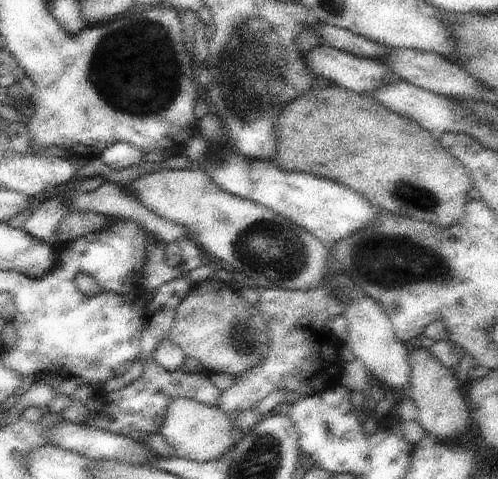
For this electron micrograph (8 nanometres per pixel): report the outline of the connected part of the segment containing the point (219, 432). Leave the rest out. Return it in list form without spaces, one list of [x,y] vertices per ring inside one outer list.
[[[177,397],[169,403],[167,416],[159,433],[174,449],[174,456],[190,461],[207,462],[223,458],[235,446],[235,440],[232,438],[232,420],[232,416],[223,412],[218,405],[204,405],[198,398]]]

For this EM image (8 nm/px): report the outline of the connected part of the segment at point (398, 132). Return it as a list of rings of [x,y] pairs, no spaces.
[[[326,80],[321,82],[307,94],[298,96],[290,105],[283,108],[282,114],[279,115],[278,123],[278,152],[275,162],[278,163],[281,170],[297,171],[298,173],[309,173],[319,178],[329,179],[341,184],[346,184],[350,188],[354,188],[356,192],[360,192],[364,198],[368,198],[370,202],[380,208],[386,208],[388,212],[400,214],[400,216],[411,217],[429,224],[434,224],[443,228],[451,228],[458,225],[465,218],[467,205],[469,204],[468,192],[474,187],[471,173],[454,157],[448,150],[442,147],[439,142],[438,135],[430,133],[418,124],[418,122],[410,121],[406,116],[395,114],[393,111],[387,110],[374,95],[367,93],[356,93],[349,89],[330,84]]]

